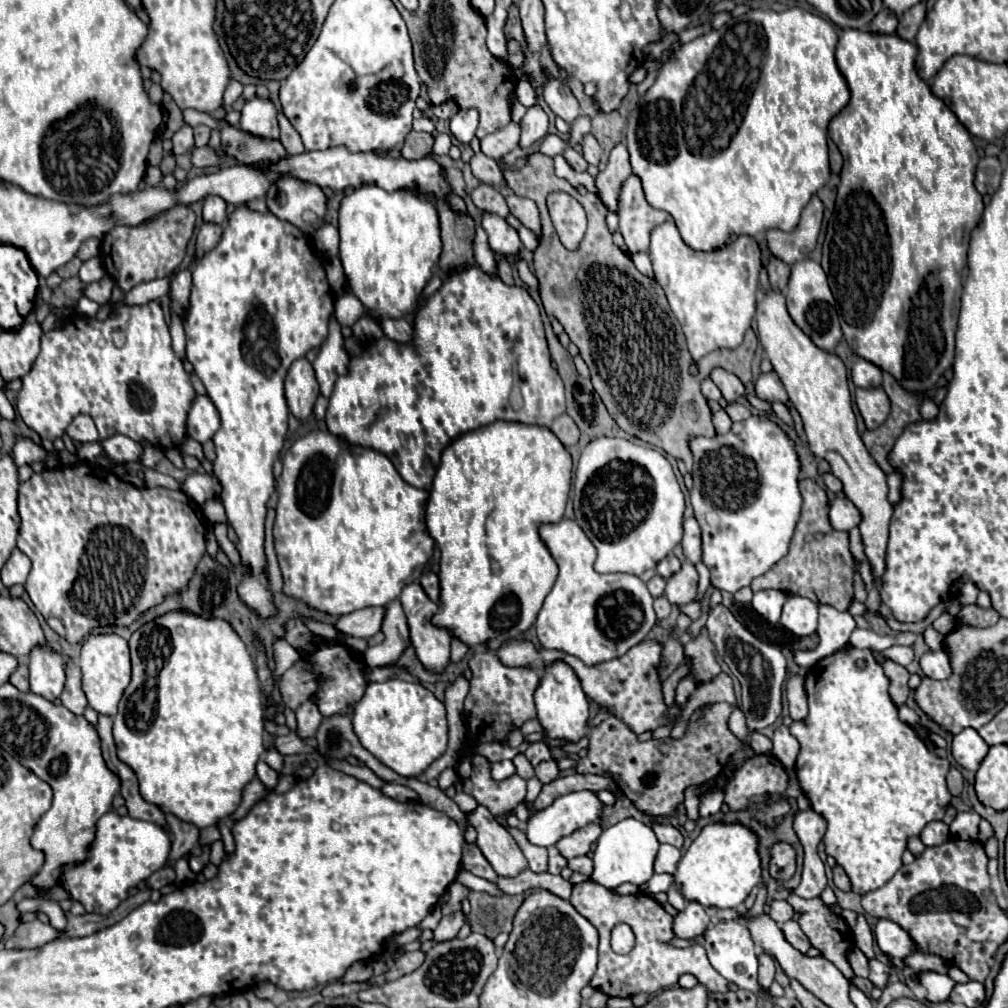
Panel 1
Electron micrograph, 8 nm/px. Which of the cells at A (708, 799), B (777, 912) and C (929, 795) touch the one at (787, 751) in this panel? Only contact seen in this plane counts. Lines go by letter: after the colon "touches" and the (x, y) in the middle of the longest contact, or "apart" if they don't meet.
A: apart
B: apart
C: touches (798, 745)

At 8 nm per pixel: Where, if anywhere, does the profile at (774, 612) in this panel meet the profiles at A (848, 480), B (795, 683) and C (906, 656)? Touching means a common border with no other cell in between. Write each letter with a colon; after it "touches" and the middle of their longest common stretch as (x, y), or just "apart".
A: apart
B: apart
C: apart

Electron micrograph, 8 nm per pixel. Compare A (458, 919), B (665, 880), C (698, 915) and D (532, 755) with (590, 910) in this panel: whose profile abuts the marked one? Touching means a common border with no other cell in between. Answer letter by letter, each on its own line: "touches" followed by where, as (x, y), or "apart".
A: apart
B: touches (646, 894)
C: touches (673, 923)
D: apart

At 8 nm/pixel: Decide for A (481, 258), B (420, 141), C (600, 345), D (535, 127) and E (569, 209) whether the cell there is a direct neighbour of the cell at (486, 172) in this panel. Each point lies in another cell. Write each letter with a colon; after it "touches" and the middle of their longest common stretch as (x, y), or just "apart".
A: apart
B: apart
C: touches (502, 173)
D: apart
E: apart

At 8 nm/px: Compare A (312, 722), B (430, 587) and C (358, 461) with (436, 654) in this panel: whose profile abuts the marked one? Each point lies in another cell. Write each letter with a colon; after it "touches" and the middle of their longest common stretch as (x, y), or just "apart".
A: apart
B: touches (426, 594)
C: touches (406, 585)

